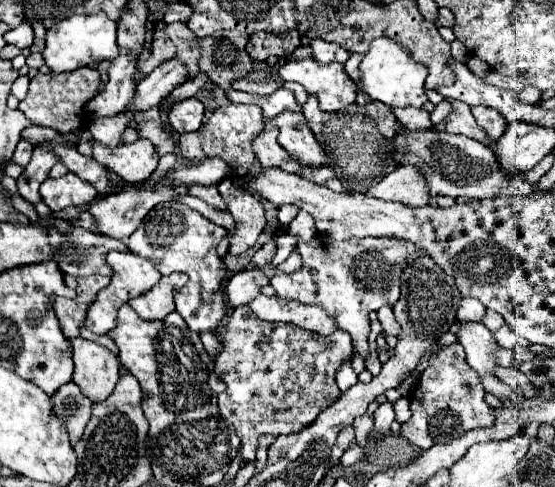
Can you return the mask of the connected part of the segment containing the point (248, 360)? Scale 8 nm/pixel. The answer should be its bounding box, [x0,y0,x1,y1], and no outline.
[213,305,353,463]

